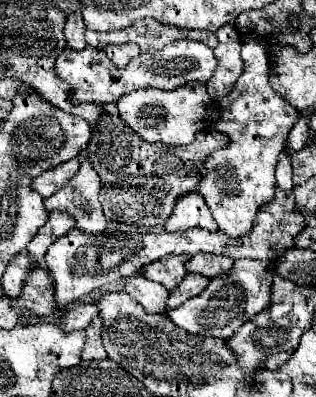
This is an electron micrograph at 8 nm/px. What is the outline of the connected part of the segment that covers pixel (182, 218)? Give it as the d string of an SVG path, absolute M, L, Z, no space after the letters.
M199 193L179 197L171 217L165 223L167 231L187 231L193 227L201 227L211 233L219 229L211 211L207 211L207 203L203 203L203 197Z

